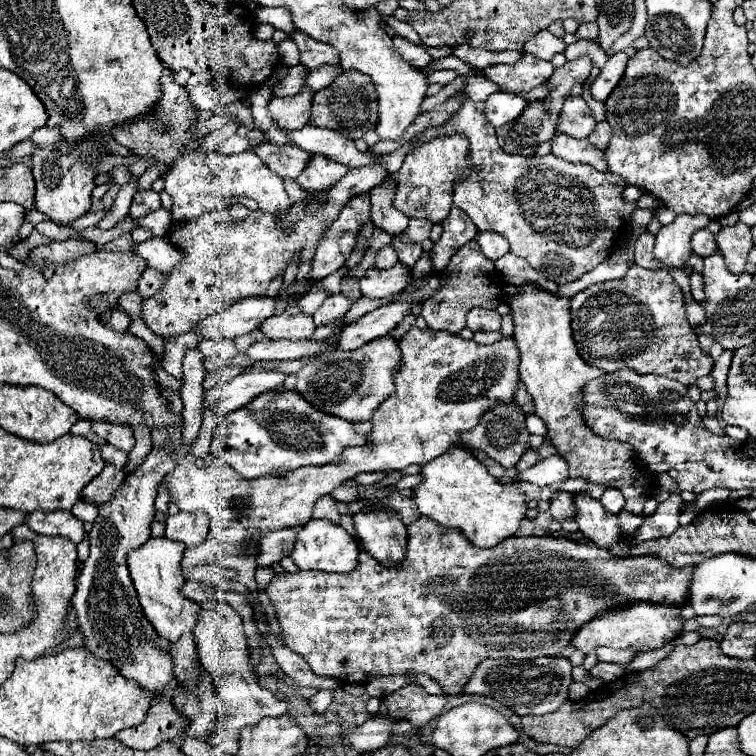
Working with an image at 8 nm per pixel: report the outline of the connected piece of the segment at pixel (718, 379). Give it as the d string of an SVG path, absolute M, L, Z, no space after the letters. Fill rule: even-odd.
M724 351L718 361L714 363L714 369L712 369L712 377L714 377L714 383L716 383L716 393L720 399L726 399L726 375L728 375L728 367L730 367L730 359L732 359L732 353L730 351Z

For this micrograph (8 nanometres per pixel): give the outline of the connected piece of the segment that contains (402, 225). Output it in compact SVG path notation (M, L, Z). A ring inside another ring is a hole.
M392 175L384 177L384 181L370 193L374 201L372 223L388 231L390 235L402 233L408 227L408 217L394 207L394 195L396 195L396 181L392 179Z

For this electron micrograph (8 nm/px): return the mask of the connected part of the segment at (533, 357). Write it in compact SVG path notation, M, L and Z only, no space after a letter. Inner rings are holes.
M524 283L516 287L508 305L514 319L514 341L520 351L520 381L536 403L536 415L548 425L548 439L556 445L558 453L566 457L570 477L586 477L592 483L620 489L626 497L624 507L634 515L642 515L644 501L652 491L650 485L656 485L656 479L652 481L636 469L632 451L628 451L624 443L600 439L582 423L580 391L590 379L604 375L604 371L588 367L578 357L570 329L570 297L558 297L536 283Z

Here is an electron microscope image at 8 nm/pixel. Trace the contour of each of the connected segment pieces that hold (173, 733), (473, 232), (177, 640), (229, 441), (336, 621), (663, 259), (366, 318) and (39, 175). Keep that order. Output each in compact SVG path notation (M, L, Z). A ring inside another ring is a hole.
M158 697L148 709L144 723L140 723L138 727L122 729L116 739L132 749L154 749L164 741L184 737L184 727L188 727L188 719L184 719L184 715L176 711L168 697Z
M456 205L450 209L448 217L442 221L442 227L444 227L444 233L440 241L434 243L432 247L432 267L436 273L448 265L456 249L460 249L464 243L472 241L478 235L478 229L474 227L474 223Z
M150 537L142 547L134 549L128 555L128 569L134 581L134 587L138 591L138 601L144 609L144 615L154 625L160 637L170 639L174 643L170 653L174 657L176 681L184 681L192 685L198 679L198 671L196 671L198 653L196 653L192 627L196 625L196 615L202 611L202 605L184 597L180 591L182 585L186 583L180 569L182 553L184 553L184 543L176 543L168 537Z
M278 387L256 395L248 405L228 413L212 435L210 451L236 473L252 479L280 469L324 465L334 461L344 447L358 443L366 443L366 435L356 433L346 419L314 409L300 393Z
M420 517L414 523L408 525L408 547L406 547L406 557L400 563L400 567L386 567L378 563L366 549L360 549L360 563L354 571L350 573L326 573L326 571L298 571L298 573L276 573L272 581L266 587L266 595L270 597L270 603L276 611L276 621L284 633L286 645L302 655L310 669L316 675L326 675L326 677L336 677L342 683L368 683L374 677L386 677L386 675L428 675L434 681L438 681L448 695L458 695L464 683L472 677L476 665L482 659L488 657L514 657L514 659L536 659L536 657L556 657L562 655L562 651L568 647L568 637L572 637L572 631L580 627L580 623L586 623L592 619L592 615L606 611L608 607L620 607L624 603L632 601L650 601L650 603L662 603L662 605L672 605L672 607L682 607L688 601L688 591L692 583L692 573L696 567L672 567L660 559L654 559L650 555L640 555L640 557L614 557L602 547L590 547L580 541L574 541L570 537L552 537L552 535L542 535L542 537L508 537L502 543L494 547L476 547L474 543L468 541L468 537L458 531L456 527L444 527L430 517ZM504 629L524 629L522 633L508 633L508 647L502 645L490 645L482 643L482 633L498 633Z
M680 215L676 217L670 225L662 227L656 233L656 243L654 243L654 257L660 263L670 263L672 255L678 257L680 263L680 247L686 247L686 233L696 233L698 229L704 229L708 225L708 217L706 215ZM678 251L678 253L672 253Z
M432 275L428 285L424 285L416 293L408 295L404 301L382 305L382 307L378 307L366 315L362 315L358 321L346 325L340 333L338 347L342 351L350 351L350 349L358 349L358 347L366 345L368 341L372 341L376 337L388 335L388 331L392 327L396 327L404 319L404 315L410 311L412 301L422 301L436 291L438 291L438 275Z
M42 127L40 131L36 131L36 135L32 135L32 139L36 143L40 143L40 149L36 149L36 153L32 155L34 167L34 181L36 181L36 197L34 197L34 207L36 211L44 213L50 221L58 223L58 225L70 225L76 219L80 219L82 215L86 215L92 207L92 189L94 185L94 177L96 173L90 167L88 159L96 159L100 157L98 147L96 147L96 135L84 143L76 145L76 151L72 155L60 155L58 147L64 143L58 135L56 129L48 129Z

